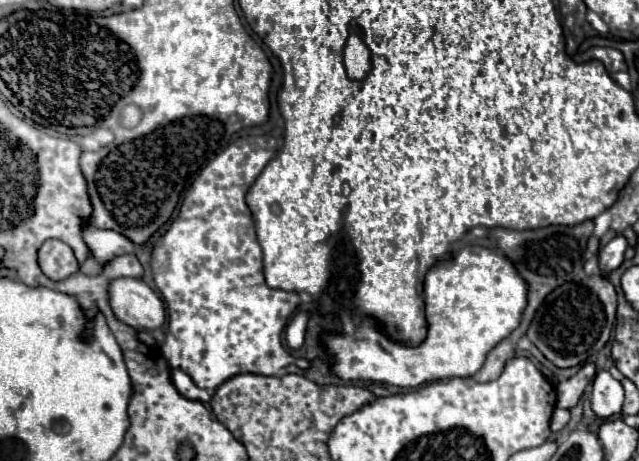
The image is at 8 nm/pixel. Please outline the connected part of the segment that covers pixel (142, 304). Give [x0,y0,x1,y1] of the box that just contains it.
[108,278,164,332]

